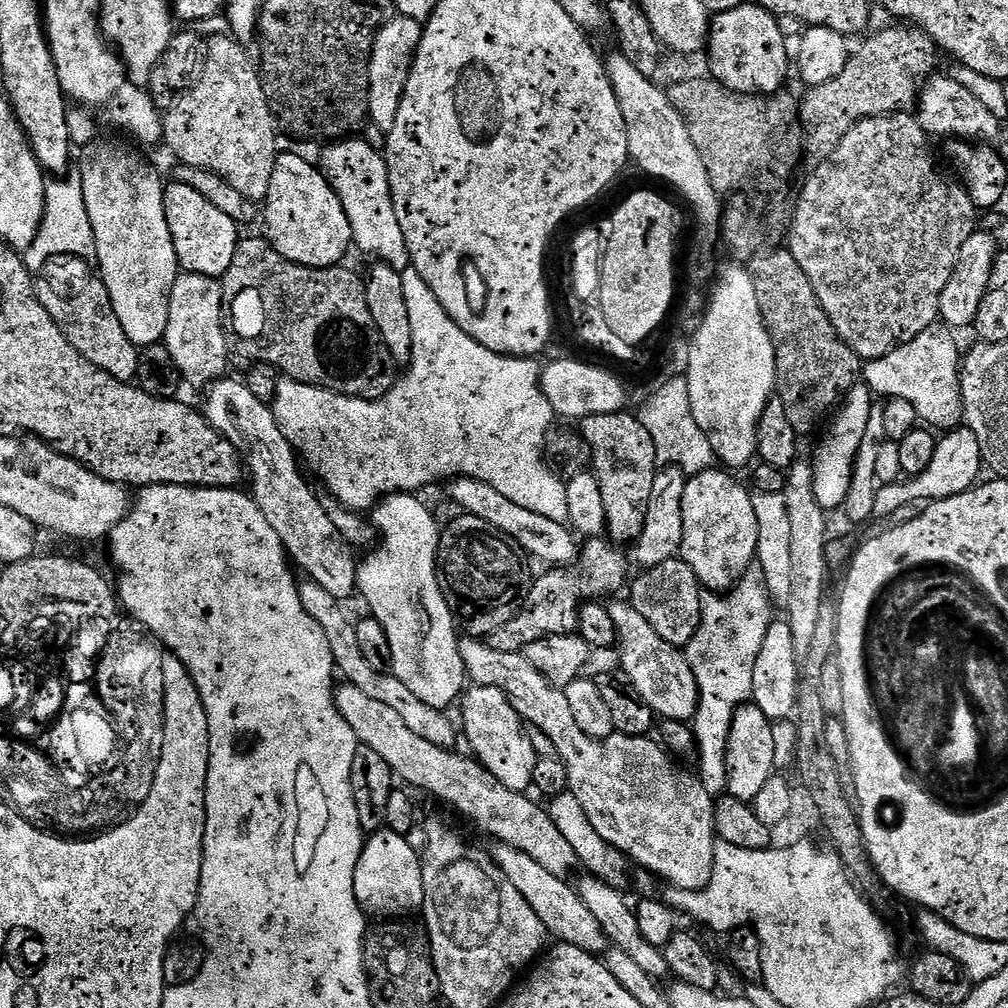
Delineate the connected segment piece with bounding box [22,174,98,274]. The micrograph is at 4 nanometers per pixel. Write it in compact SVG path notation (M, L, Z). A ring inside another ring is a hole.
M78 174L54 178L45 183L43 221L40 223L39 234L31 246L25 249L22 259L29 272L38 274L52 258L60 256L72 256L90 263L91 266L98 261L94 230L90 224Z

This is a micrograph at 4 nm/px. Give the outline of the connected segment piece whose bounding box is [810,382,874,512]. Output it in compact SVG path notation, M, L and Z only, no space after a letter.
M858 382L847 395L843 404L833 413L831 424L811 457L812 474L814 476L814 496L820 508L826 512L841 509L847 498L853 476L855 459L862 437L866 434L867 423L874 407L874 395L868 385Z

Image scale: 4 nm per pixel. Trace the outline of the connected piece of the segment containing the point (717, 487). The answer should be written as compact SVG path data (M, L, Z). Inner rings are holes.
M711 468L689 477L682 502L683 536L680 558L687 562L701 585L712 592L731 591L737 581L753 565L758 542L758 520L755 517L753 495L729 471Z

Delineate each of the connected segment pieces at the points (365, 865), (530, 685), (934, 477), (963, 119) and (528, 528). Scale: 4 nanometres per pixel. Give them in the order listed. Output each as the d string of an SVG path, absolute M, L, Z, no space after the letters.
M384 826L377 832L371 833L365 839L364 848L360 851L358 866L354 870L354 898L358 906L372 918L408 918L411 912L419 913L424 906L424 887L422 886L421 853L410 846L407 835L403 831L391 832L390 827Z
M464 638L460 640L460 653L462 654L462 662L464 663L464 670L467 679L471 681L473 685L482 688L497 688L502 690L508 695L508 700L514 706L514 710L518 710L518 714L529 725L537 727L542 734L546 735L554 742L554 745L558 748L558 753L562 756L562 761L565 762L566 774L568 775L567 791L574 794L574 798L578 798L578 802L582 802L582 810L586 810L586 818L590 818L590 826L594 826L594 830L598 830L600 837L608 844L614 845L614 847L623 852L625 857L629 861L641 864L644 868L649 868L652 872L657 872L664 880L669 880L667 883L674 888L682 888L685 893L696 894L700 891L707 889L708 883L712 880L712 867L714 866L714 854L716 853L716 845L718 843L714 812L715 803L714 797L708 793L706 786L702 786L699 775L687 772L684 768L679 768L675 764L677 761L673 759L671 755L659 743L658 745L652 741L652 738L648 736L642 737L626 737L619 734L615 734L606 738L605 740L595 740L592 737L588 737L578 728L577 723L574 720L573 711L570 710L570 705L567 702L566 694L563 688L556 688L552 685L547 678L535 669L534 666L527 660L527 658L519 652L503 652L502 650L494 650L483 639L480 638Z
M967 426L957 427L937 439L934 456L930 464L926 466L926 470L922 470L921 473L911 477L911 479L904 478L894 484L885 484L877 491L877 498L874 499L873 517L891 518L894 510L899 510L907 504L935 502L954 498L963 492L969 492L981 479L980 472L982 473L982 461L978 438L974 438L974 434Z
M933 74L923 81L918 92L918 107L914 115L929 137L948 136L957 141L994 142L1000 136L1002 122L994 117L974 94L960 85L951 75Z
M459 477L447 485L448 496L460 507L461 513L482 518L482 522L490 522L490 526L498 526L502 534L510 534L522 551L527 552L533 561L541 560L544 566L563 566L573 564L578 555L578 540L571 527L551 521L543 514L534 514L534 510L522 510L510 498L498 494L494 486L486 486L486 482L478 482L474 478Z

